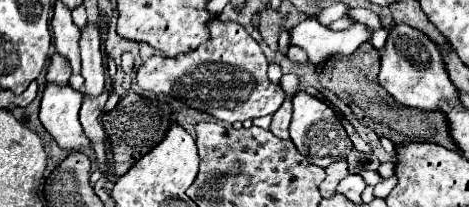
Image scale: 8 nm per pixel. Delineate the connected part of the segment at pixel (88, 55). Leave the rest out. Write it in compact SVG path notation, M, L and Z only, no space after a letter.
M86 23L80 35L80 57L82 57L82 75L86 79L84 83L84 95L88 97L98 97L104 87L106 87L106 65L104 65L104 55L102 55L102 35L100 27L96 23Z

